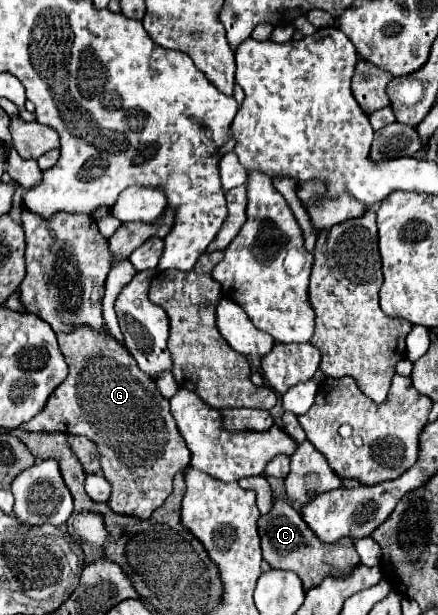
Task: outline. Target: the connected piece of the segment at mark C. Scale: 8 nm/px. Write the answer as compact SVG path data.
M277 501L267 515L259 517L259 537L263 559L273 569L287 569L297 573L305 591L317 587L325 577L347 577L361 563L353 537L341 537L335 543L323 543L301 519L301 513L283 501Z

